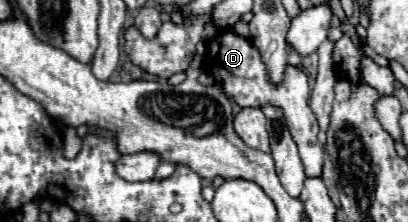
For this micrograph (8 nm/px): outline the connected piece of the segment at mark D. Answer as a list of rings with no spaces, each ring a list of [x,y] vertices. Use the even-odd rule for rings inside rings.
[[[226,29],[218,33],[214,39],[206,41],[206,61],[204,71],[214,77],[214,81],[220,85],[222,93],[226,97],[232,97],[240,107],[264,107],[274,105],[282,109],[284,119],[288,123],[288,129],[298,145],[304,171],[308,177],[320,177],[322,175],[322,161],[324,161],[324,149],[318,143],[318,121],[308,105],[310,99],[310,87],[308,77],[302,67],[288,65],[284,71],[284,77],[280,83],[272,83],[268,77],[268,69],[260,57],[260,51],[254,47],[254,43],[246,37],[236,35],[232,29]]]

